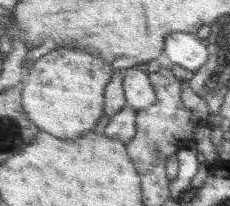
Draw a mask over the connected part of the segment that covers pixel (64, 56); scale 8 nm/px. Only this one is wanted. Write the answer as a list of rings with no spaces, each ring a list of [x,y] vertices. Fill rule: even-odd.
[[[58,48],[44,54],[24,75],[21,105],[26,116],[40,130],[56,138],[76,140],[92,131],[104,116],[104,86],[112,81],[114,68],[84,49]]]

